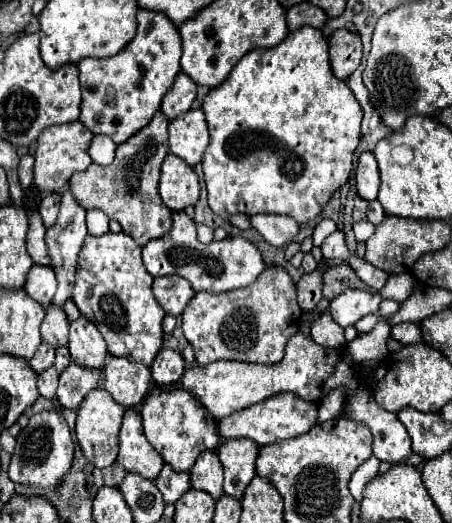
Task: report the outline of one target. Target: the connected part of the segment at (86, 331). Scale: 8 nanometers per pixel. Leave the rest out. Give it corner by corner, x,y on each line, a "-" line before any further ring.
84,316
70,322
68,350
72,360
88,368
102,368
106,364
106,342
98,332
96,324

